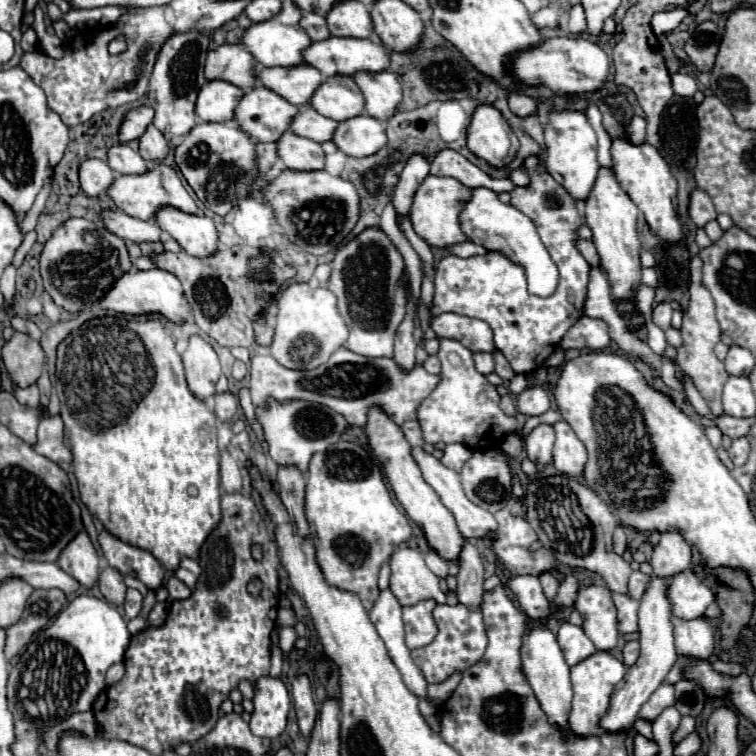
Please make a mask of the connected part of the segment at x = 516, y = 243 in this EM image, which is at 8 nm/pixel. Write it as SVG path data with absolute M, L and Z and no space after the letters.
M472 188L472 198L460 210L460 228L470 242L484 246L486 250L498 250L516 264L522 264L526 268L530 294L550 296L556 290L558 268L552 262L548 250L544 248L532 220L514 206L500 202L496 192L488 188Z

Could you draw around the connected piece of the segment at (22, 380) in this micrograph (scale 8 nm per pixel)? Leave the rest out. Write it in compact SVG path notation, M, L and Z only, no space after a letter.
M14 332L2 348L2 360L16 386L30 386L40 376L44 350L38 340L30 338L24 332Z

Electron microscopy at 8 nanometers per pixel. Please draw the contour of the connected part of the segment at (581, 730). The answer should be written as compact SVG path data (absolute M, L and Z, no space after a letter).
M596 652L594 656L588 656L586 660L582 660L582 664L576 664L574 668L570 668L574 698L572 698L572 708L568 716L568 726L574 734L580 734L580 736L612 734L600 726L600 718L606 714L610 704L610 694L614 692L616 684L624 678L624 674L626 674L626 664L614 658L610 652Z

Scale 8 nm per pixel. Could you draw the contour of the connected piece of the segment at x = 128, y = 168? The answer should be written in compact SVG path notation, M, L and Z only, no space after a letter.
M118 144L118 146L112 146L108 150L108 160L106 164L118 172L118 174L142 174L146 172L146 164L142 160L142 156L138 152L134 152L130 146L126 144Z

